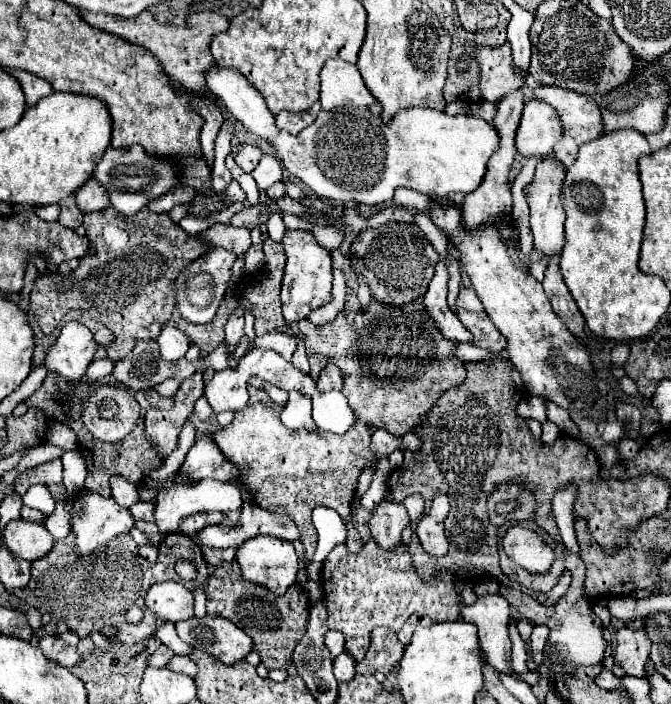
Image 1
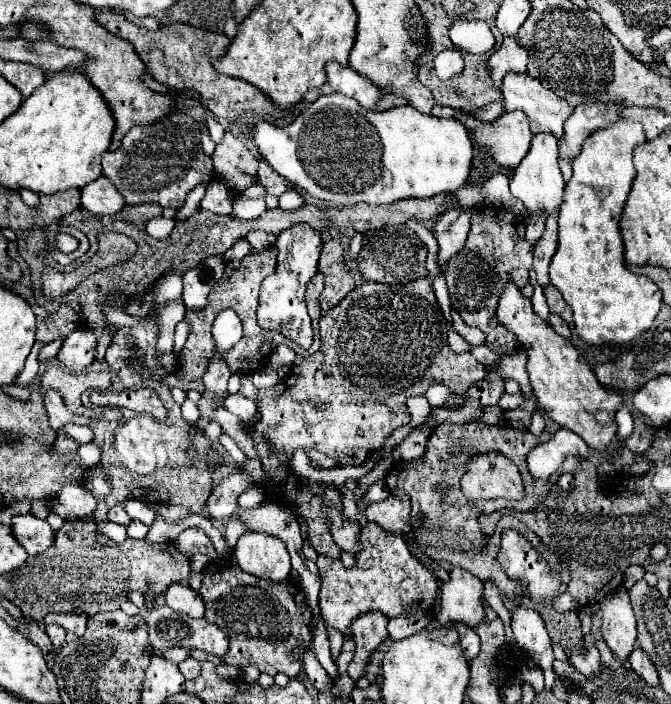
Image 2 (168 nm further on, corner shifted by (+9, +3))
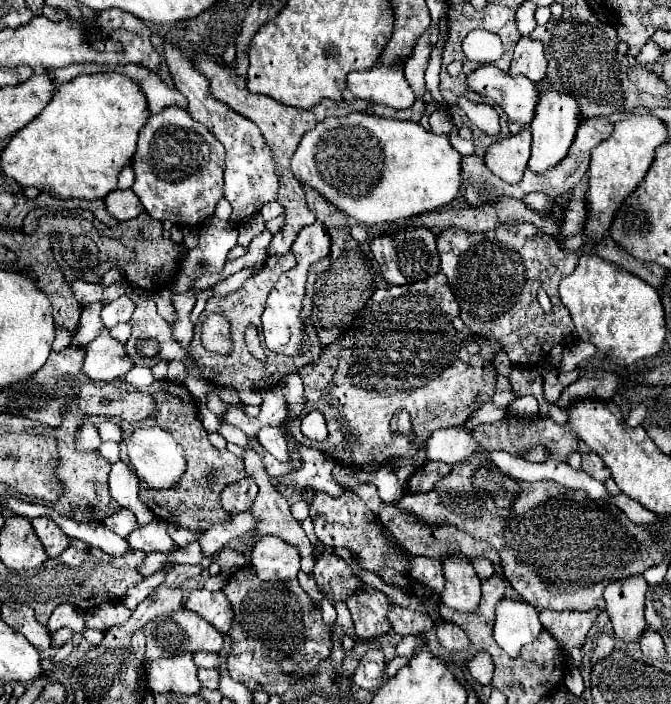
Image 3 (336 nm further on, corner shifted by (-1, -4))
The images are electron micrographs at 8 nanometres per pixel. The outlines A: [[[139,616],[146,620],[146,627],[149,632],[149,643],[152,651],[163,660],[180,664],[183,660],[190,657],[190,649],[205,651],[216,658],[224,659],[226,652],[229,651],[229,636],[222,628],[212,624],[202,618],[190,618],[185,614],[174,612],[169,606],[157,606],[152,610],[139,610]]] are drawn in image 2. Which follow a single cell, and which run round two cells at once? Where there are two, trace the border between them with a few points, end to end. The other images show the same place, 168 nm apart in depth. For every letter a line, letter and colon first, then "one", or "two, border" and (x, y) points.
A: two, border (190, 648), (173, 646), (154, 652)

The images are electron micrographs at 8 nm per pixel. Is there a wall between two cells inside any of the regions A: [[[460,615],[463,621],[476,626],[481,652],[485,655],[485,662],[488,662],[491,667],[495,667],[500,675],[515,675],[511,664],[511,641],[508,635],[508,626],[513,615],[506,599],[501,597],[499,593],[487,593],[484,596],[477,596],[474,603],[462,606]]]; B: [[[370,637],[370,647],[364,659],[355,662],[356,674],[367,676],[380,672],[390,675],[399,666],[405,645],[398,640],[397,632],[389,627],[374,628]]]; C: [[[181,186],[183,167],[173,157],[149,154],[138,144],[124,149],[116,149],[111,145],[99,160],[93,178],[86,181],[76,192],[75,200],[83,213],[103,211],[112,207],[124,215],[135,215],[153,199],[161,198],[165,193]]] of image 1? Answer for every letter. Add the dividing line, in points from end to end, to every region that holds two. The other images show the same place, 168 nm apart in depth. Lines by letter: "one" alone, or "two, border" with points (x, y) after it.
A: one
B: one
C: two, border (92, 178), (96, 178), (108, 192), (111, 206)

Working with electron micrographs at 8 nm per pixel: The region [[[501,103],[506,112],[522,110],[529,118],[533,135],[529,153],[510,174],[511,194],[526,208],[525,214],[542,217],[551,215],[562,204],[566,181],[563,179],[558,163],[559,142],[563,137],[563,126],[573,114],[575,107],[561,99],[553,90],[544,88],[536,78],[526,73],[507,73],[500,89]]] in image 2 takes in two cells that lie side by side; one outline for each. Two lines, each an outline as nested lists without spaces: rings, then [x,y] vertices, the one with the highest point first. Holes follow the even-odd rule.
[[[507,73],[502,80],[500,92],[502,93],[501,103],[506,112],[518,109],[526,112],[532,134],[549,133],[559,142],[562,141],[564,122],[575,111],[574,106],[561,99],[553,90],[544,88],[541,82],[526,73]]]
[[[549,133],[534,134],[529,153],[510,174],[511,194],[526,208],[525,214],[542,217],[551,215],[562,204],[566,181],[558,163],[559,141]]]

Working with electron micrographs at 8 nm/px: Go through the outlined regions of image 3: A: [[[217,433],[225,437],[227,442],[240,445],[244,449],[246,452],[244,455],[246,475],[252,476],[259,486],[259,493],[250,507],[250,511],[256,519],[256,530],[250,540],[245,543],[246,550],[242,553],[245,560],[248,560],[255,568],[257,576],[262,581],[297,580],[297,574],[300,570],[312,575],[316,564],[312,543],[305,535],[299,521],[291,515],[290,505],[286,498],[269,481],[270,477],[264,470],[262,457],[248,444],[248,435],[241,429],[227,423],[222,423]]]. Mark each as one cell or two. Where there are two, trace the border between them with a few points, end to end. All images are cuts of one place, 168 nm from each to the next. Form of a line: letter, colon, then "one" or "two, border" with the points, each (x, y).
A: two, border (249, 560), (251, 546), (264, 534), (271, 534), (282, 538), (297, 549), (300, 569)

